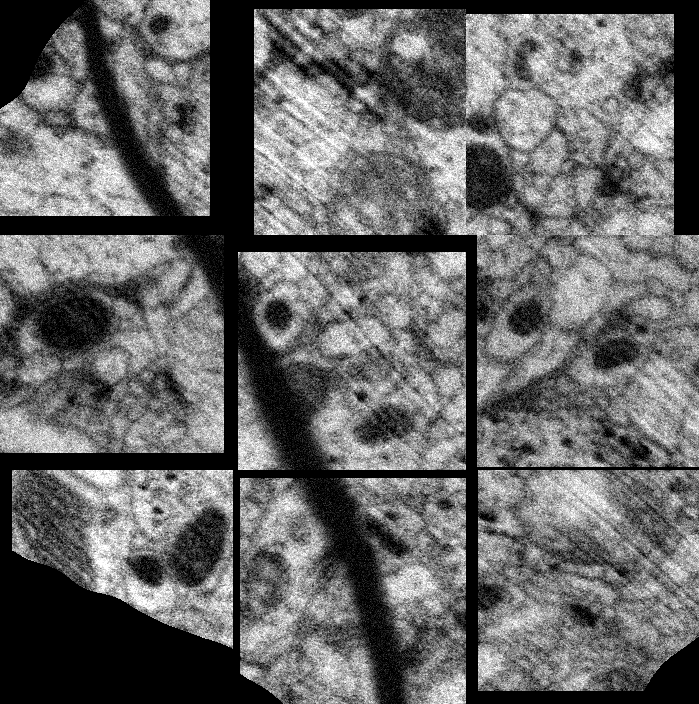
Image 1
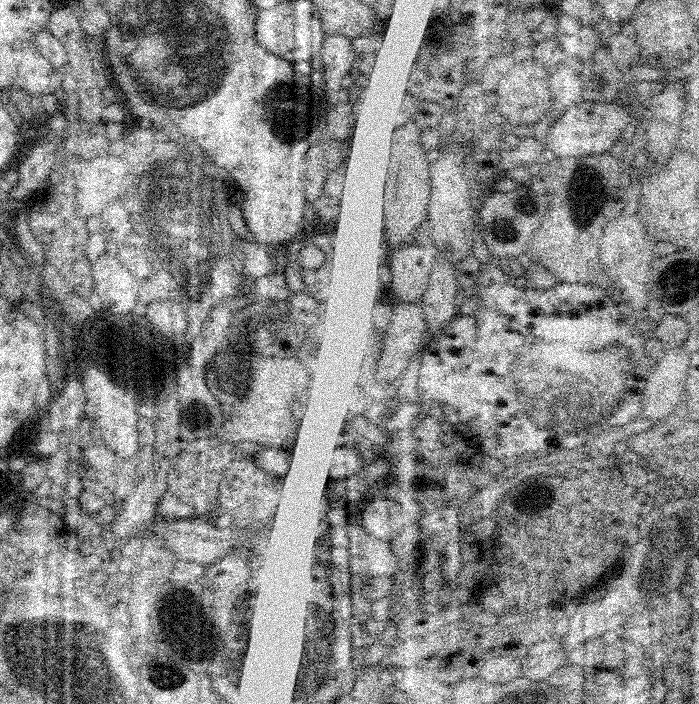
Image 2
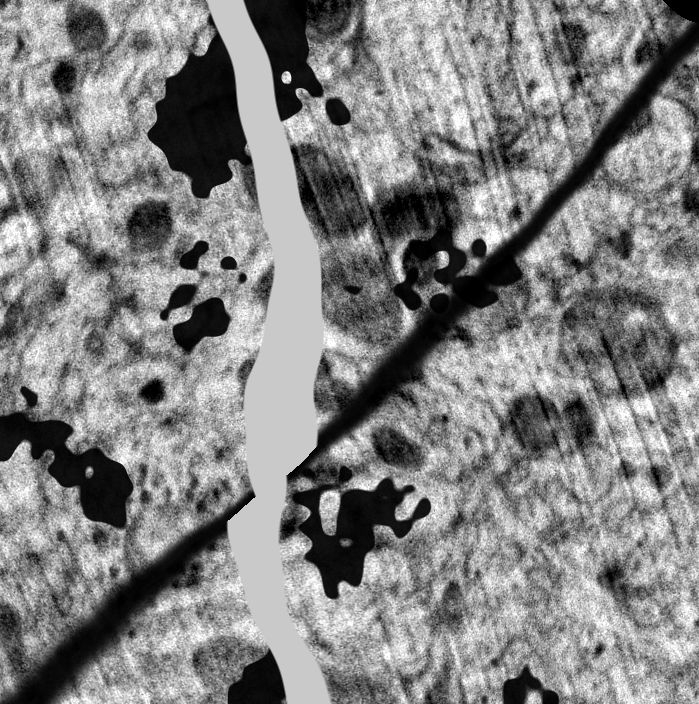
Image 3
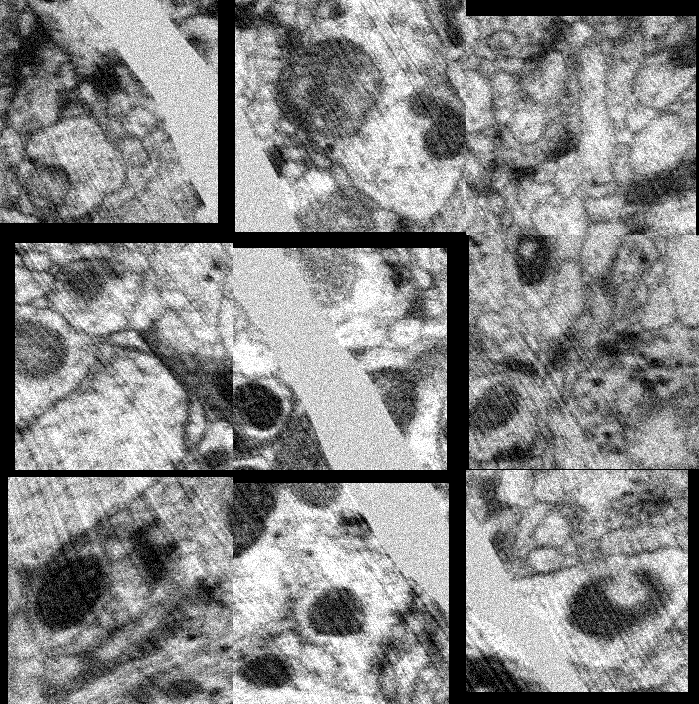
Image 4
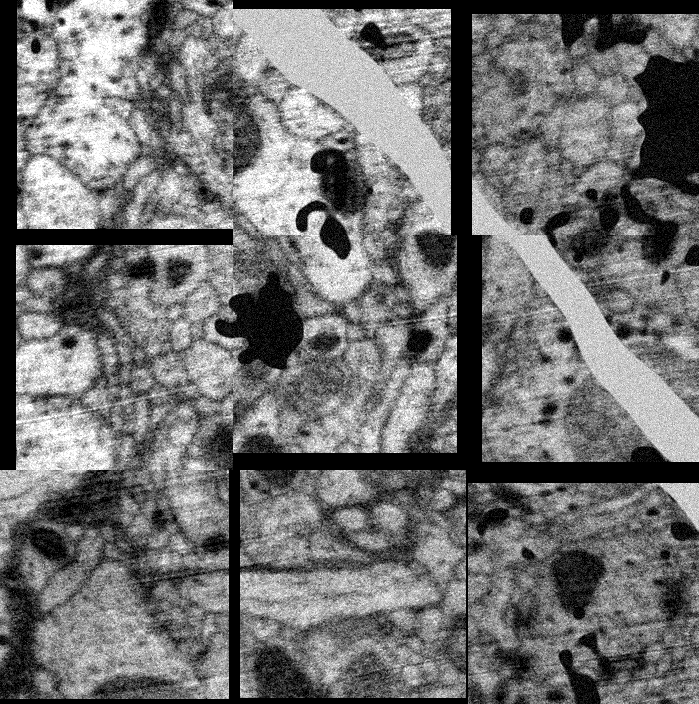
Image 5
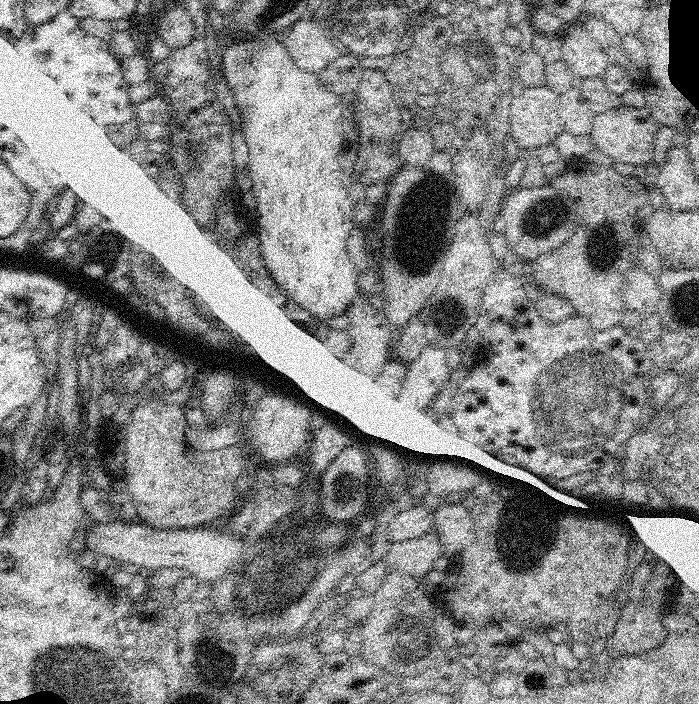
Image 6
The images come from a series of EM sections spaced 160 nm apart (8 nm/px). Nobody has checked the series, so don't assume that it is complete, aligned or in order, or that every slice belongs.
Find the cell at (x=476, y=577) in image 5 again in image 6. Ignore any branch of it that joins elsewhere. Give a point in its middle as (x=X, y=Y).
(x=414, y=521)

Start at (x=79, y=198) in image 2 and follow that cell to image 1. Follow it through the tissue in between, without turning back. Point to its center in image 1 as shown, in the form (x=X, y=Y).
(x=322, y=156)

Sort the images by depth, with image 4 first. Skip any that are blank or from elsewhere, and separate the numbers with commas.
4, 3, 1, 2, 5, 6

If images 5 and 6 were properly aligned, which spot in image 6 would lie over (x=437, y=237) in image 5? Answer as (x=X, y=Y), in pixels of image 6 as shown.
(x=425, y=217)

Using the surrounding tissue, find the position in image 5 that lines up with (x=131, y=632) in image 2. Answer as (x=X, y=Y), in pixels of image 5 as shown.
(x=215, y=692)

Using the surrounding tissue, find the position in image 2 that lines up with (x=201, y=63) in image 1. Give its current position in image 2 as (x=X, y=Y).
(x=19, y=156)

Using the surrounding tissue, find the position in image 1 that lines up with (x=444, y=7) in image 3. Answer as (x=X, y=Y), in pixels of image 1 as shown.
(x=76, y=201)

